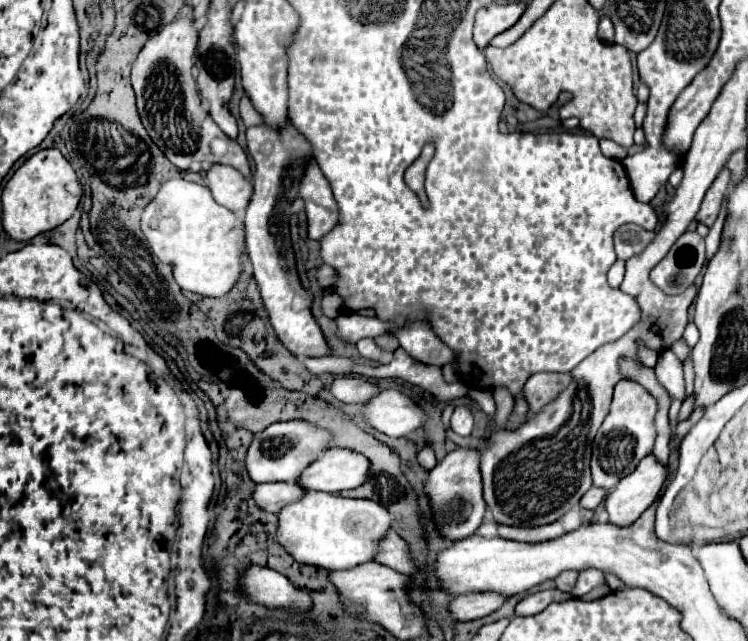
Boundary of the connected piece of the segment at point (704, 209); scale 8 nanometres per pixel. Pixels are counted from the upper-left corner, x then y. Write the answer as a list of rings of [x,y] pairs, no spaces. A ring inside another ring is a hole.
[[[723,169],[723,171],[717,175],[717,179],[713,181],[713,185],[709,187],[709,191],[705,193],[705,199],[703,199],[703,203],[701,203],[701,209],[699,209],[697,217],[695,217],[699,223],[703,223],[703,225],[707,225],[707,227],[713,225],[713,221],[715,221],[717,215],[719,215],[721,201],[723,201],[723,195],[725,195],[727,187],[729,187],[729,171]]]

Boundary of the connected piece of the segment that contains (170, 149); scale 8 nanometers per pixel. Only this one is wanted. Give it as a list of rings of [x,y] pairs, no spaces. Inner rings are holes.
[[[191,15],[165,25],[143,45],[131,71],[131,85],[137,95],[141,121],[153,143],[175,167],[187,169],[191,161],[223,163],[241,171],[243,177],[251,177],[245,151],[235,141],[227,139],[225,133],[221,133],[213,123],[213,119],[209,119],[209,113],[201,109],[197,85],[191,75],[195,49],[197,33]]]

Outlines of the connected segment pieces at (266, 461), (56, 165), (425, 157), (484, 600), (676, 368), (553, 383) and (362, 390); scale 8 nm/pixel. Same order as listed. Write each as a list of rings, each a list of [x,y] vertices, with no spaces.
[[[273,423],[265,431],[253,435],[253,443],[245,455],[245,469],[255,483],[269,483],[269,481],[297,481],[297,475],[317,459],[329,443],[329,435],[321,429],[313,427],[311,423]]]
[[[43,149],[19,167],[3,189],[1,225],[13,241],[29,241],[65,223],[77,209],[83,191],[69,161],[59,149]]]
[[[427,143],[421,152],[419,158],[407,168],[404,179],[412,191],[414,191],[424,207],[428,205],[427,196],[424,191],[424,172],[427,164],[435,153],[435,145]]]
[[[469,593],[459,595],[449,601],[449,613],[455,623],[473,621],[497,611],[507,599],[501,595],[485,595],[485,593]]]
[[[665,351],[659,355],[657,365],[655,365],[655,375],[657,375],[657,381],[671,395],[671,399],[683,399],[683,393],[685,393],[683,365],[675,357],[673,351]]]
[[[535,373],[529,377],[525,383],[525,399],[531,407],[529,415],[533,415],[533,411],[539,411],[545,403],[551,403],[553,395],[557,395],[557,391],[561,391],[567,381],[569,373]]]
[[[337,377],[331,385],[331,393],[341,403],[365,403],[379,387],[361,377]]]

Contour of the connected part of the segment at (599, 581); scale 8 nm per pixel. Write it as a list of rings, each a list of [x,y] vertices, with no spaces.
[[[585,569],[585,571],[579,571],[579,577],[577,577],[577,583],[571,591],[573,597],[583,597],[585,593],[589,593],[591,589],[603,585],[605,579],[603,579],[603,573],[599,569]]]

